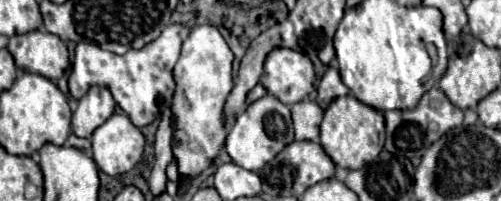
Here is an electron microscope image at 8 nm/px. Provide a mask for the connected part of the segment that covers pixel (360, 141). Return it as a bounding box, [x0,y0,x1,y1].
[320,93,384,169]

